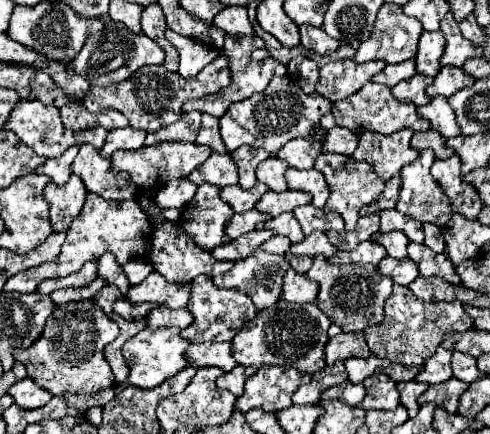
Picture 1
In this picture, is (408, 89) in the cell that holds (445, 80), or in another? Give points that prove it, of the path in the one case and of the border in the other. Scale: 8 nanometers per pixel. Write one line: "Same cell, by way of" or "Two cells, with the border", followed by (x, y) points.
Two cells, with the border (432, 97), (430, 97), (427, 94), (426, 89), (427, 86), (429, 86), (429, 84), (432, 84), (434, 77)

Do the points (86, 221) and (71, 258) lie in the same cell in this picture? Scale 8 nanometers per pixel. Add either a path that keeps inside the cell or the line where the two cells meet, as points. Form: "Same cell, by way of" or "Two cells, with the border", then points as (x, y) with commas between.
Same cell, by way of (91, 244)

